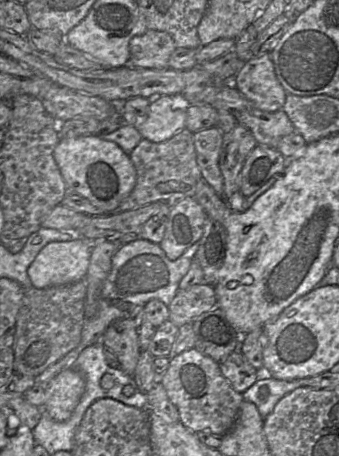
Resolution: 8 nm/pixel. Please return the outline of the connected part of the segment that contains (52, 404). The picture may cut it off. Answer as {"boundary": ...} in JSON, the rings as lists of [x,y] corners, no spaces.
{"boundary":[[[66,369],[55,376],[44,388],[42,410],[58,422],[68,420],[85,392],[85,380],[74,369]]]}

